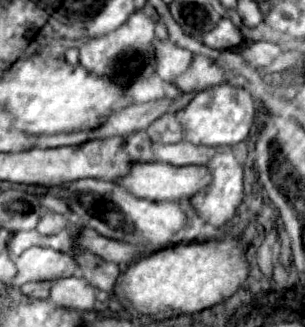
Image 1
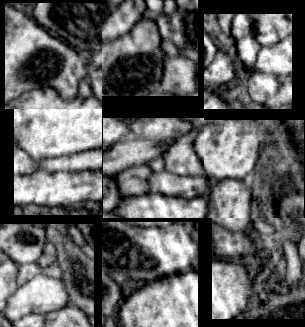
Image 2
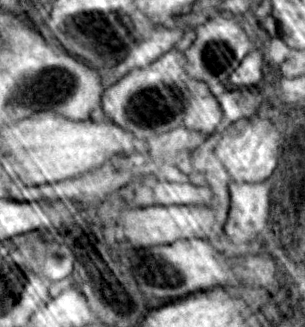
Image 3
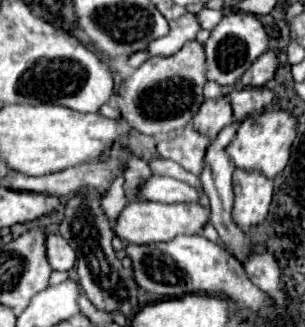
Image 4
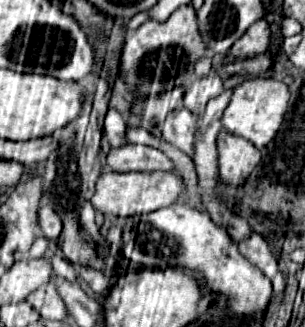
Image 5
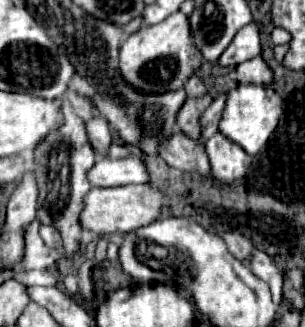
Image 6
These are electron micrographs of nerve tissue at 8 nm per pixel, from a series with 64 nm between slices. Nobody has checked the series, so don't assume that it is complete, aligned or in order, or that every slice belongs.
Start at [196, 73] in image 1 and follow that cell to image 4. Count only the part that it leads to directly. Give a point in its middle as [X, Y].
[244, 103]

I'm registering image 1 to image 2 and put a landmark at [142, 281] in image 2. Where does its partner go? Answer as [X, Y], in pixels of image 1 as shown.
[137, 254]

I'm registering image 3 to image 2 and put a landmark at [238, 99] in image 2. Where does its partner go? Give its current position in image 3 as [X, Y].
[267, 101]

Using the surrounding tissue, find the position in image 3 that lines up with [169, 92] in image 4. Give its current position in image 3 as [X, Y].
[159, 96]

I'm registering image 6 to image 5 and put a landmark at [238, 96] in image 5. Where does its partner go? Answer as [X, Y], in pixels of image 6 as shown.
[228, 106]

